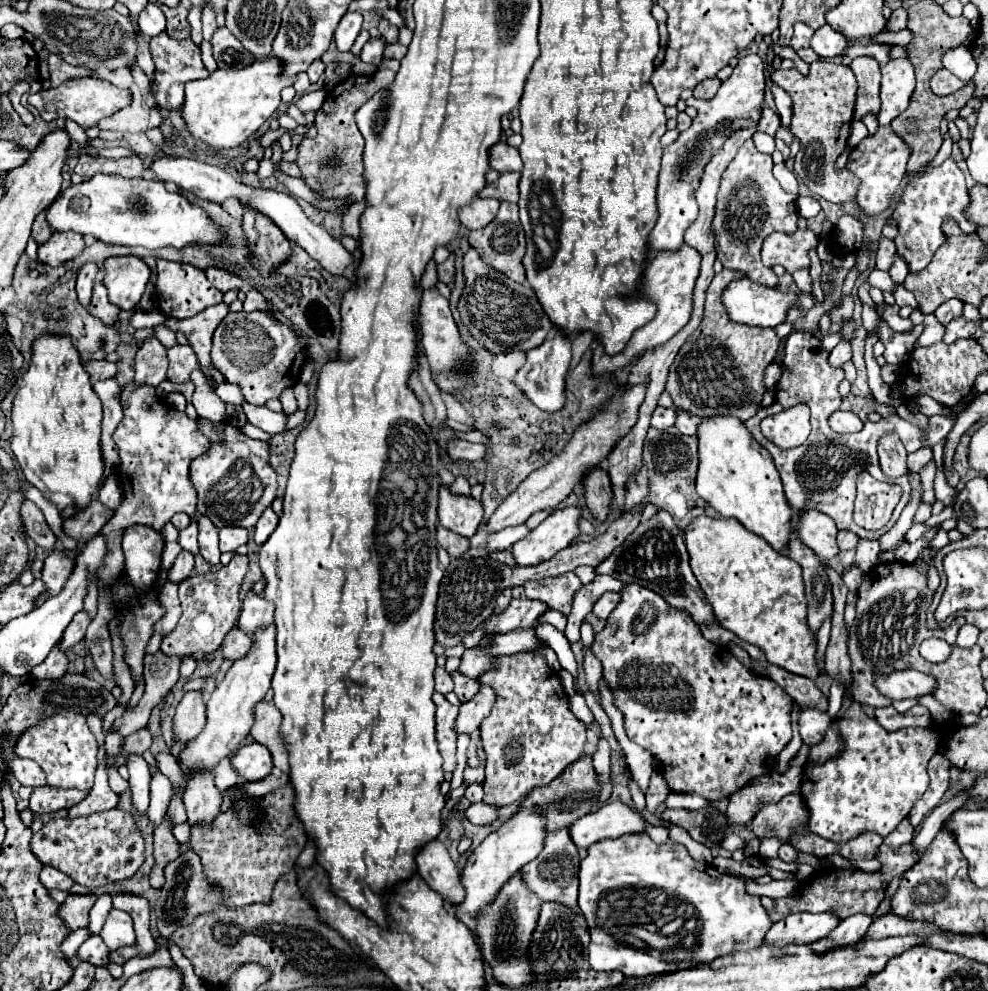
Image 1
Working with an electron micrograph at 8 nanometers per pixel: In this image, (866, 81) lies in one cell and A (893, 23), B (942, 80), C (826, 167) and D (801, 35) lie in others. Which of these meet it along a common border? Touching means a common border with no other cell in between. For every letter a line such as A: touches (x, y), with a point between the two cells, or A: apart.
A: apart
B: apart
C: touches (857, 90)
D: apart

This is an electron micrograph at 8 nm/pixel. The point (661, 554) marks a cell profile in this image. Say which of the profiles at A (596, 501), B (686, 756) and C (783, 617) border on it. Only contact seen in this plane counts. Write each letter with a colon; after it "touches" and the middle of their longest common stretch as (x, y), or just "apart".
A: apart
B: touches (665, 601)
C: touches (696, 578)

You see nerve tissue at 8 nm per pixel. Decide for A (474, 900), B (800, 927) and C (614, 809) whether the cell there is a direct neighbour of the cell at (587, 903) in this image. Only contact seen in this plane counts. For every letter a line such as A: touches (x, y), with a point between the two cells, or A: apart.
A: apart
B: touches (766, 933)
C: touches (615, 838)

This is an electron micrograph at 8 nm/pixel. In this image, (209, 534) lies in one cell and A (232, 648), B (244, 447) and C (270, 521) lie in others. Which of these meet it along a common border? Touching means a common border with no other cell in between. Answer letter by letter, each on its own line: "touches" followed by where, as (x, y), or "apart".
A: apart
B: touches (209, 520)
C: apart

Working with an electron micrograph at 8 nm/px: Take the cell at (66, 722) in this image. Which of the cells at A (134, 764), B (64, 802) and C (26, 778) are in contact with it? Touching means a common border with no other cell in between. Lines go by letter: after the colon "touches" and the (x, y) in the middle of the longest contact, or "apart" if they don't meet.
A: apart
B: touches (66, 788)
C: touches (37, 764)

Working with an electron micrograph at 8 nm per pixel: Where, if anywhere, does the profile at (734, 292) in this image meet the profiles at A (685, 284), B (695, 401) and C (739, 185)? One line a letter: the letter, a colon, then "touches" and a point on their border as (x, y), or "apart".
A: apart
B: touches (731, 317)
C: touches (760, 283)

